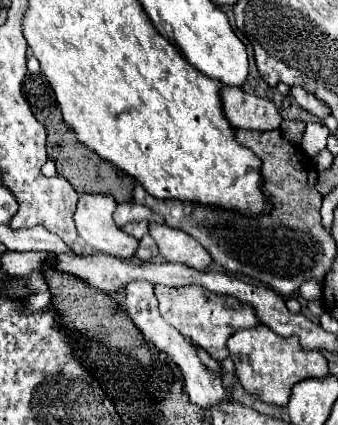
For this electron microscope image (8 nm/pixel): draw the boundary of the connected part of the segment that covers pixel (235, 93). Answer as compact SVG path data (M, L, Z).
M225 86L221 94L227 120L235 124L235 128L277 130L283 122L277 106L267 98L247 94L235 86Z

